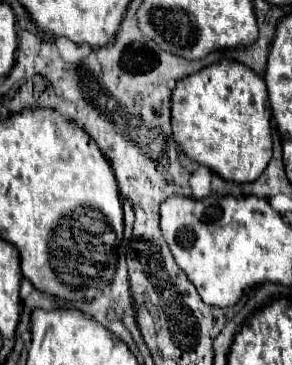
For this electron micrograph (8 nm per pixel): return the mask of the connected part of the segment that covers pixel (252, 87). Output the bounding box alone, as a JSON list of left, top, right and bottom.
[171,61,271,181]

